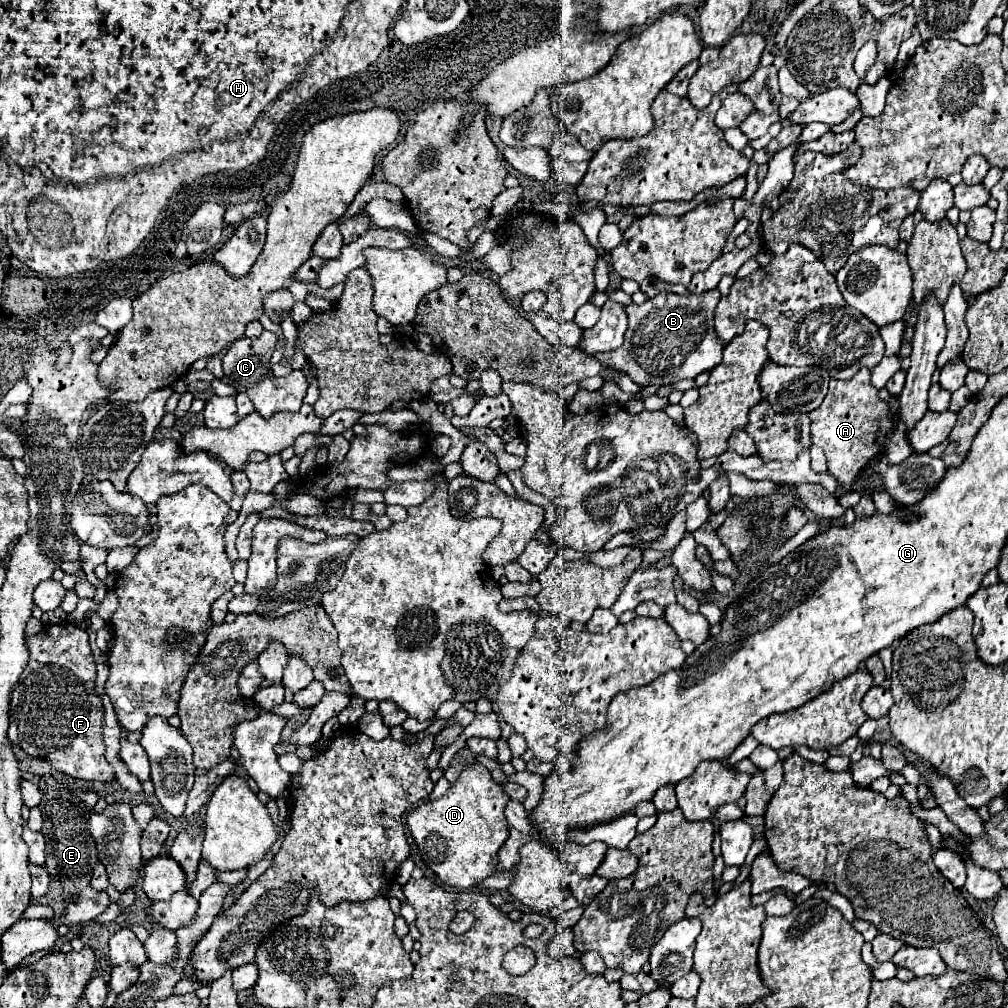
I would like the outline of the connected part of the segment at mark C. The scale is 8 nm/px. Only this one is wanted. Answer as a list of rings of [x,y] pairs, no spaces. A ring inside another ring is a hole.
[[[264,330],[259,337],[241,337],[233,341],[227,353],[223,355],[223,381],[231,383],[241,393],[247,393],[255,403],[255,411],[263,417],[271,417],[279,411],[297,411],[303,405],[303,397],[307,393],[307,381],[299,369],[293,369],[287,377],[273,375],[269,362],[277,342],[278,337],[275,333]]]

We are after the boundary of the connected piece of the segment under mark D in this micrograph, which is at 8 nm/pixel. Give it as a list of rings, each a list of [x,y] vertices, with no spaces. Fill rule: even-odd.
[[[473,763],[461,771],[461,777],[443,797],[425,801],[411,811],[407,815],[407,827],[417,841],[425,863],[443,883],[453,887],[473,887],[497,869],[497,853],[509,835],[503,813],[507,803],[509,797],[503,787],[491,779],[491,773],[481,763]]]

